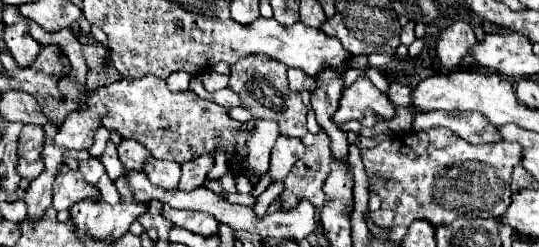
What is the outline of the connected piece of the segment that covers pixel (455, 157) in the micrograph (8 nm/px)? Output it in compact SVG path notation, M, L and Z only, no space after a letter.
M444 127L394 137L372 149L362 149L370 189L382 197L384 209L394 211L396 223L410 225L416 219L428 219L434 227L460 217L504 215L510 205L512 169L520 165L522 157L520 143L472 145Z

